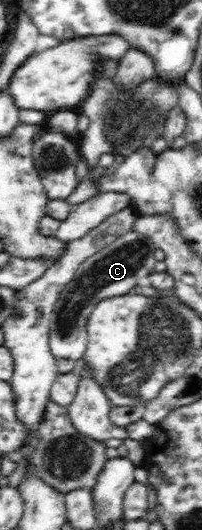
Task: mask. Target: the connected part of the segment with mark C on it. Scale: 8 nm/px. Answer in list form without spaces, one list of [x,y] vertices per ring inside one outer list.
[[[131,230],[92,254],[78,267],[73,280],[69,280],[69,284],[60,292],[49,323],[50,351],[56,360],[77,361],[83,357],[88,341],[86,324],[95,305],[103,299],[133,291],[141,278],[153,273],[158,262],[155,259],[155,250],[156,244],[149,236]]]

